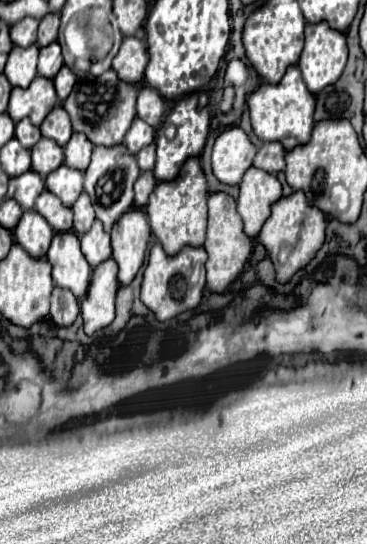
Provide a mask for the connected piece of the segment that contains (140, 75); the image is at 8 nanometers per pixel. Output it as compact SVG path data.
M124 37L120 51L112 61L112 69L124 83L140 85L144 81L146 63L148 63L146 43L140 41L138 37Z

